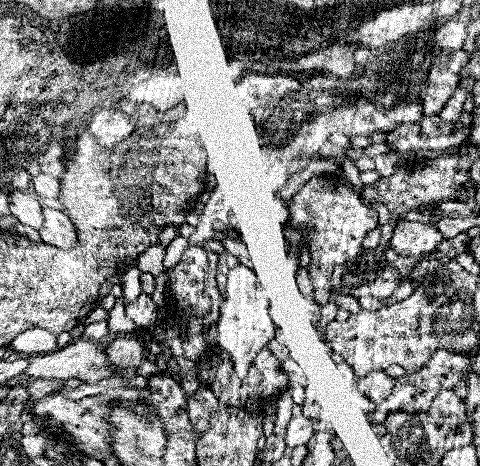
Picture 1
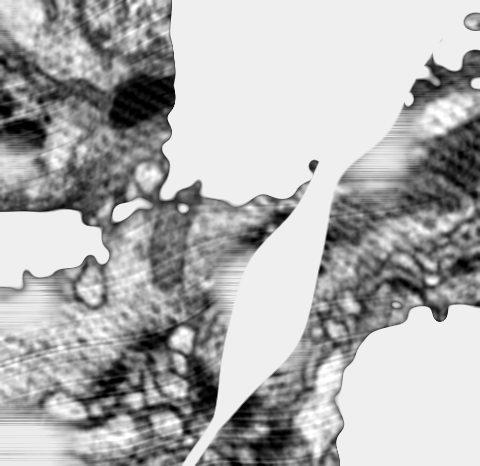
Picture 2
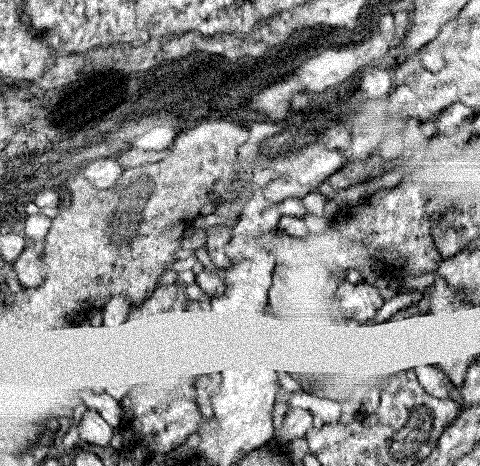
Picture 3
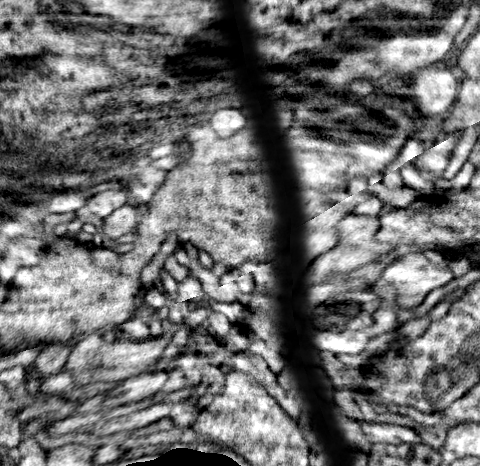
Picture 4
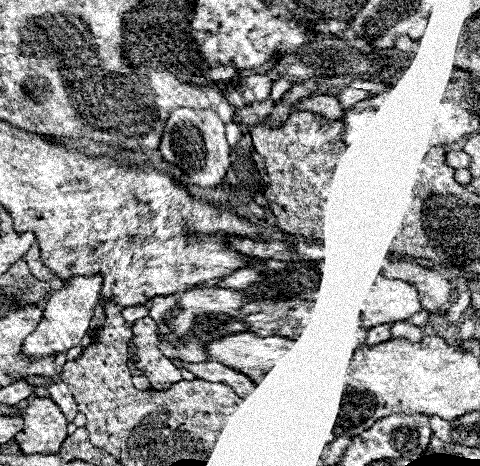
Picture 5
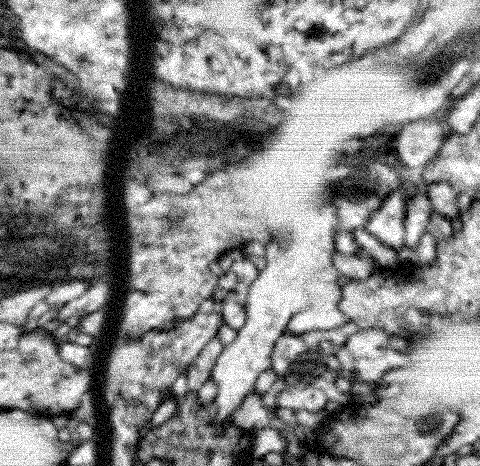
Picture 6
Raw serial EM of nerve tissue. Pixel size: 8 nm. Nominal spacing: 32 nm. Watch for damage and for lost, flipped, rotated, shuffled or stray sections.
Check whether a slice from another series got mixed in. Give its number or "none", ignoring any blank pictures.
5

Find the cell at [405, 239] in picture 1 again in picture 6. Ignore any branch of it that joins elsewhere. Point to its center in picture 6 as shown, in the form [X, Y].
[367, 357]

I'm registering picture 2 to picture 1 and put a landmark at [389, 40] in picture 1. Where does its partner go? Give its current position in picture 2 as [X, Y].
[439, 135]

